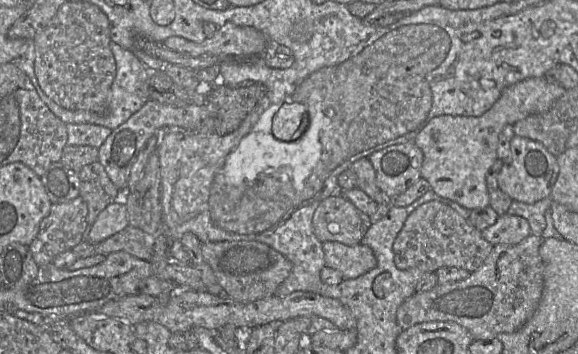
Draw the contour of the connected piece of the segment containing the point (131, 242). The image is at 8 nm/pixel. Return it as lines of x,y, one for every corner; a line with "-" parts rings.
128,225
98,244
91,244
83,240
71,250
78,259
97,254
108,255
117,251
125,251
132,256
150,261
153,255
153,246
154,237
152,235

